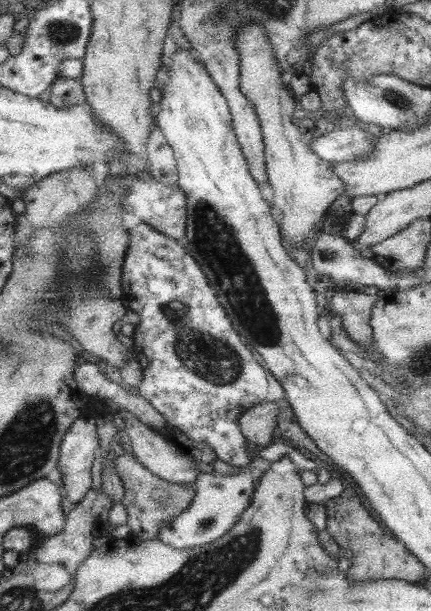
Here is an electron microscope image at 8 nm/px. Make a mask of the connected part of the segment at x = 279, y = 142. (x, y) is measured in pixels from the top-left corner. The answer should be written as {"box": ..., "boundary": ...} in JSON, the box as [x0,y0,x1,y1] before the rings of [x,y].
{"box":[233,23,345,247],"boundary":[[[246,23],[235,32],[233,40],[235,40],[233,42],[235,51],[239,54],[239,91],[249,100],[250,104],[253,104],[263,138],[265,173],[267,183],[273,190],[272,208],[281,210],[283,214],[279,224],[280,234],[288,238],[293,247],[297,247],[302,239],[310,233],[312,226],[318,221],[321,222],[322,215],[325,214],[332,201],[342,196],[345,186],[336,175],[331,173],[331,163],[318,158],[302,141],[302,135],[296,129],[291,116],[295,97],[291,97],[287,93],[286,79],[279,73],[270,41],[263,28],[256,23]]]}

